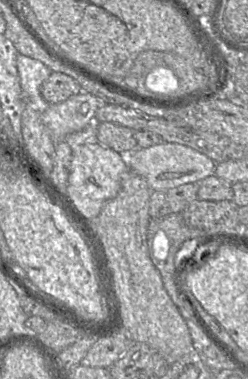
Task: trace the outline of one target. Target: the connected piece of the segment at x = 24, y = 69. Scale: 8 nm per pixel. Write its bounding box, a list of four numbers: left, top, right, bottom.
[16,53,53,113]

